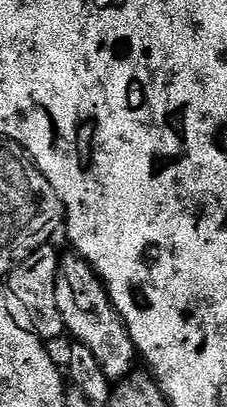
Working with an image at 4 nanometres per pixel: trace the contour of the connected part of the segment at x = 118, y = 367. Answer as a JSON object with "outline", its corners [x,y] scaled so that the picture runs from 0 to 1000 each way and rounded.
{"outline":[[[308,617],[260,639],[247,686],[247,754],[291,796],[286,816],[326,826],[339,845],[388,853],[441,892],[441,912],[489,941],[515,941],[573,924],[595,904],[599,860],[555,811],[555,796],[511,764],[467,703],[436,686],[414,658],[366,641],[339,622]]]}

